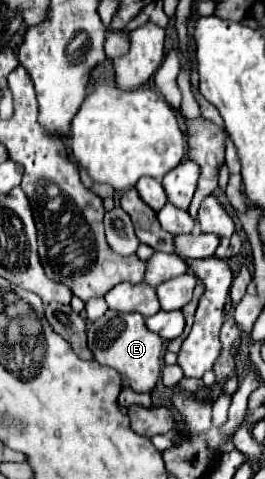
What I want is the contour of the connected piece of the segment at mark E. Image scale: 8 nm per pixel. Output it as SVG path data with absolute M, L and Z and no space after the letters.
M108 309L100 319L88 325L88 349L94 353L100 365L112 367L124 375L130 389L138 393L152 391L164 367L164 343L156 333L146 329L144 317L140 313L122 313Z

